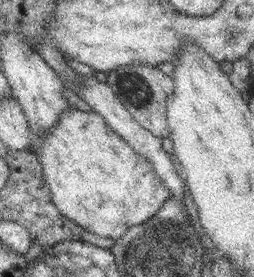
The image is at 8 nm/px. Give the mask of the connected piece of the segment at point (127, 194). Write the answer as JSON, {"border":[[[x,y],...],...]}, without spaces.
{"border":[[[75,106],[61,112],[61,118],[51,130],[32,135],[32,150],[41,163],[44,179],[51,191],[52,202],[61,215],[84,230],[103,238],[115,240],[121,238],[128,228],[135,228],[153,218],[159,212],[159,208],[172,196],[169,188],[156,176],[152,164],[147,159],[141,158],[94,111]]]}

